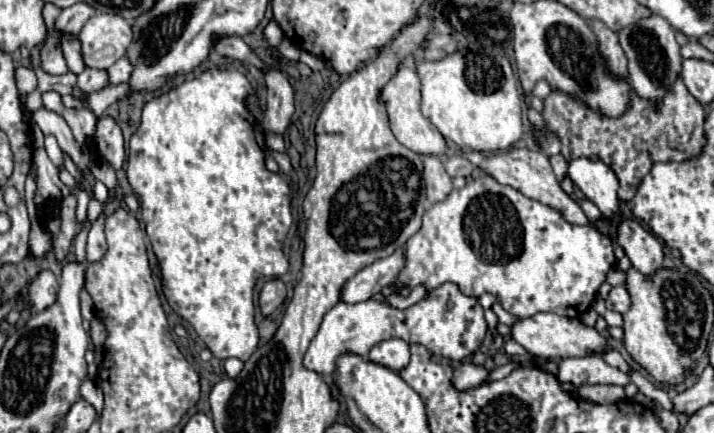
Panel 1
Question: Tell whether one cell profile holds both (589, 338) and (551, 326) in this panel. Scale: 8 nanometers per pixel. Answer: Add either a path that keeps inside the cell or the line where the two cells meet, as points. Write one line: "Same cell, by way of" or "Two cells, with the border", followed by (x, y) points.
Same cell, by way of (552, 331)

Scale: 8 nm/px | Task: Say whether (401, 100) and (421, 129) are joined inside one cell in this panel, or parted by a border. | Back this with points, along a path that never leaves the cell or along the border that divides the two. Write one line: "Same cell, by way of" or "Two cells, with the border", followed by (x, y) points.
Same cell, by way of (405, 118)

